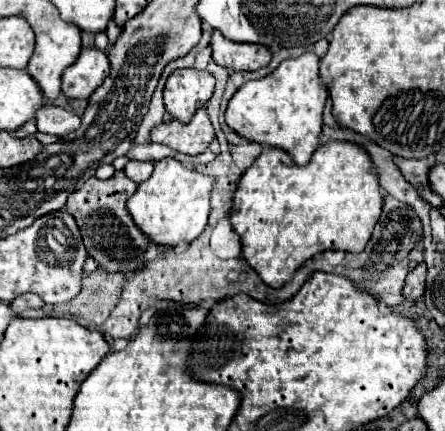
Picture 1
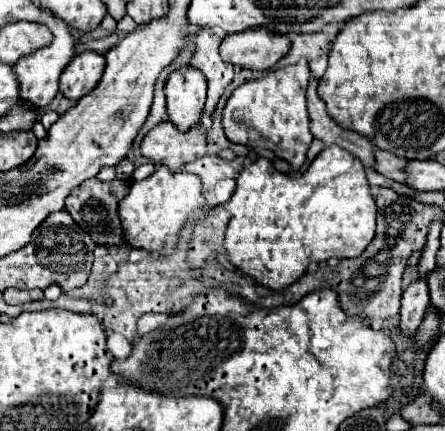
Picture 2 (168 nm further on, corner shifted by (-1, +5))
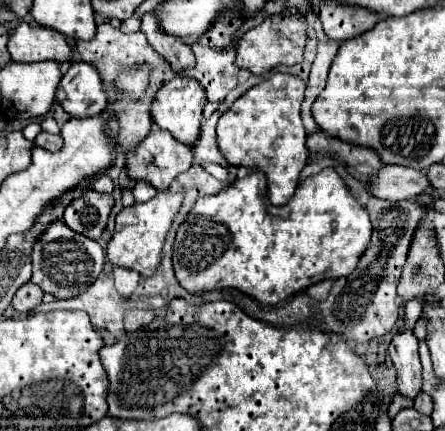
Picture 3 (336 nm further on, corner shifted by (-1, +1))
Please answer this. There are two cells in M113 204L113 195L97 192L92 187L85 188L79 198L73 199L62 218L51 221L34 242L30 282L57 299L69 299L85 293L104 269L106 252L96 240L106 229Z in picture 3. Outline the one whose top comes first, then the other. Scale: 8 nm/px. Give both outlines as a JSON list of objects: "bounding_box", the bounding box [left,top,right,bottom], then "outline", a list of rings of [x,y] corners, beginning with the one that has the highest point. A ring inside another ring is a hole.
[{"bounding_box":[63,188,114,240],"outline":[[[85,188],[79,198],[73,199],[63,213],[63,222],[71,230],[88,239],[97,240],[106,229],[114,204],[113,195]]]},{"bounding_box":[30,218,106,299],"outline":[[[63,218],[55,219],[47,225],[42,235],[34,242],[31,263],[32,277],[30,282],[38,285],[47,294],[57,299],[77,297],[87,291],[99,278],[106,261],[106,252],[96,240],[88,239],[70,229]]]}]

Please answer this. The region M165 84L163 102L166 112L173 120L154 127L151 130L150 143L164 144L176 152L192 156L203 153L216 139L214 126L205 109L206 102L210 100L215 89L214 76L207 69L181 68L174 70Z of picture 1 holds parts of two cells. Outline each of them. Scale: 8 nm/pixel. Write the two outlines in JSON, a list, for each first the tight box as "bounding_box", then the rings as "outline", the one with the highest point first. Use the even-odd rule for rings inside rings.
[{"bounding_box":[163,69,215,122],"outline":[[[176,69],[166,80],[163,102],[172,119],[189,122],[200,107],[205,107],[215,89],[215,79],[209,70]]]},{"bounding_box":[150,107,216,156],"outline":[[[200,107],[192,115],[189,122],[180,122],[180,120],[170,120],[168,123],[160,123],[151,130],[150,143],[164,144],[176,152],[182,152],[192,156],[199,155],[210,148],[211,142],[216,139],[216,133],[212,121],[206,112],[205,107]]]}]

